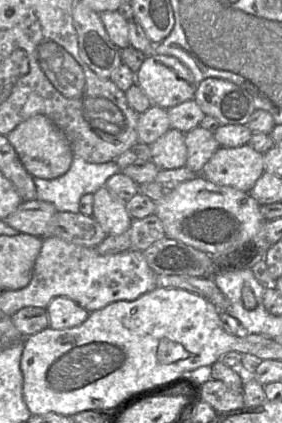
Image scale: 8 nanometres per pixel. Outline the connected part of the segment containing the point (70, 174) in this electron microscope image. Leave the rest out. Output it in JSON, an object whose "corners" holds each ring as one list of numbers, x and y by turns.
{"corners":[[74,156,69,170,55,179,33,177,37,198,52,203,58,212,79,212,83,195,94,194,114,174,120,172,115,161,89,163]]}

